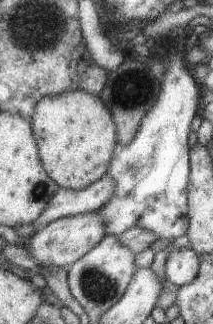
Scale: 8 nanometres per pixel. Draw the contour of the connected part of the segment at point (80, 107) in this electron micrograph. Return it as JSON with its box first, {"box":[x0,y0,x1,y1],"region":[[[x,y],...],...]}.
{"box":[31,90,117,190],"region":[[[66,90],[38,100],[31,119],[39,156],[60,188],[81,190],[107,173],[117,141],[117,125],[104,100],[84,90]]]}

